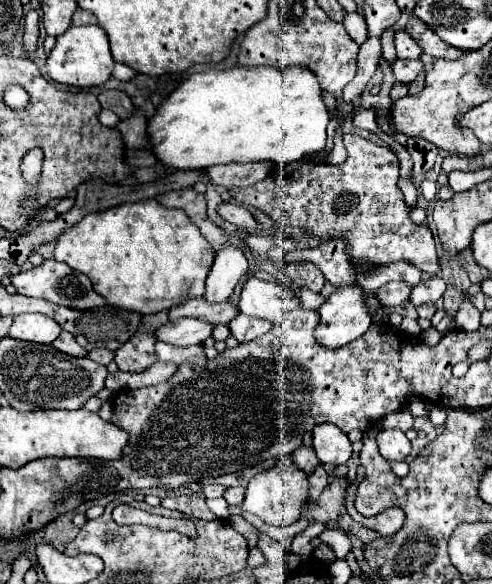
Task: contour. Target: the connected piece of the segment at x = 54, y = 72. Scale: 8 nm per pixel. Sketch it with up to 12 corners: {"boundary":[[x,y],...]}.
{"boundary":[[97,25],[69,27],[47,55],[47,75],[99,87],[113,73]]}

